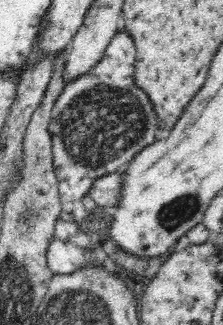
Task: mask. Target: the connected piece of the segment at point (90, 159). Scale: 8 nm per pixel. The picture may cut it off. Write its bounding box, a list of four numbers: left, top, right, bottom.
[49,29,161,225]

